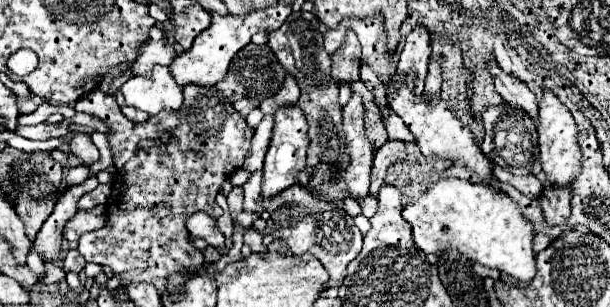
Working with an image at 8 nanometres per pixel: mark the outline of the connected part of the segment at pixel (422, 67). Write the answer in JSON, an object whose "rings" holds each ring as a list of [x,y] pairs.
{"rings":[[[417,24],[409,36],[405,38],[405,46],[401,52],[401,60],[397,66],[397,74],[409,74],[415,72],[417,74],[417,82],[415,82],[415,92],[421,94],[423,90],[423,80],[427,76],[427,62],[431,56],[431,38],[429,38],[429,30],[423,24]]]}

